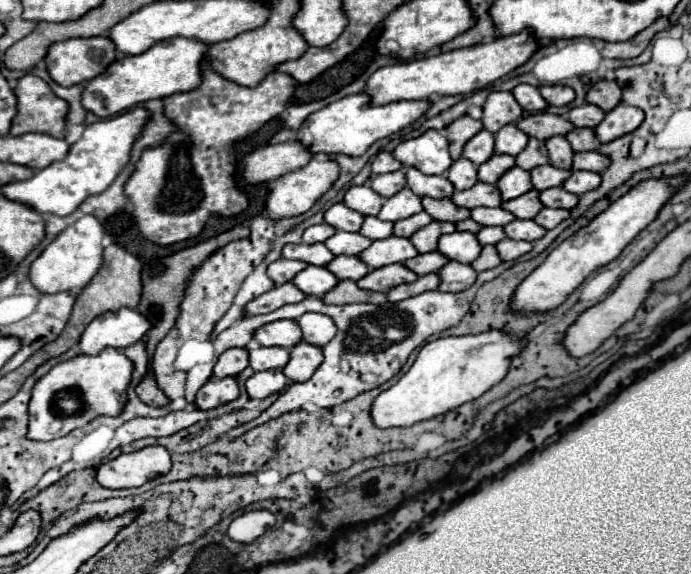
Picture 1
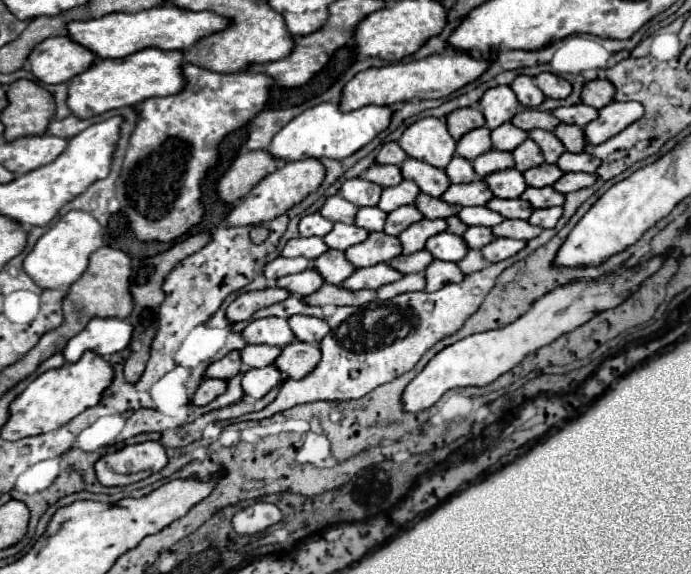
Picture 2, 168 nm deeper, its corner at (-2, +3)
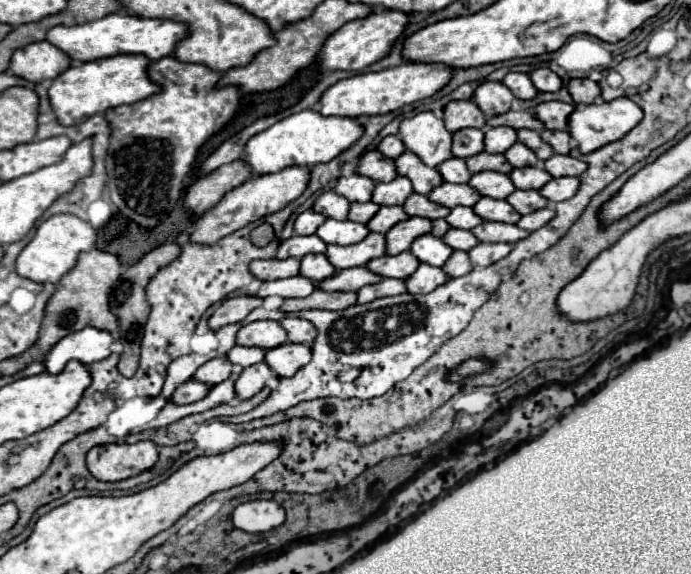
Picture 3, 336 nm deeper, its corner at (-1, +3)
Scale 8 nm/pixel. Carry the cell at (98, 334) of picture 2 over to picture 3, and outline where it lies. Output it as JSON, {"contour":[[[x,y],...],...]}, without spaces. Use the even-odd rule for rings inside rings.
{"contour":[[[86,327],[82,331],[70,333],[62,337],[46,355],[44,365],[46,373],[60,373],[68,361],[80,361],[82,365],[90,365],[102,361],[110,355],[110,343],[114,337],[106,331],[98,331],[94,327]]]}

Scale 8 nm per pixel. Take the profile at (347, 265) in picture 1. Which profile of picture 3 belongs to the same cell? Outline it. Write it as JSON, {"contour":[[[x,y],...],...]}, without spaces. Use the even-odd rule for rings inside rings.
{"contour":[[[306,255],[300,261],[300,275],[318,283],[324,281],[326,277],[332,277],[336,273],[336,269],[330,265],[330,261],[326,261],[326,255]]]}

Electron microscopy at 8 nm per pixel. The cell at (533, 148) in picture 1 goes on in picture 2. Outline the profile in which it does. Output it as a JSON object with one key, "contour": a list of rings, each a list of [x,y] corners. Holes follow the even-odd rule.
{"contour":[[[533,139],[523,141],[523,143],[513,151],[513,157],[515,157],[515,169],[519,169],[519,171],[527,171],[527,169],[531,169],[531,167],[539,167],[539,165],[545,163],[543,153],[541,153],[539,145],[537,145]]]}

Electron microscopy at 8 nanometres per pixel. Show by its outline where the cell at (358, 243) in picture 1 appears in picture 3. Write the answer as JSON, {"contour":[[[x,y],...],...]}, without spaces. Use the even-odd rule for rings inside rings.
{"contour":[[[326,219],[320,229],[316,231],[316,235],[324,241],[324,243],[336,243],[336,245],[352,245],[362,241],[370,231],[366,229],[366,225],[362,223],[354,223],[354,221],[338,221],[338,219]]]}

